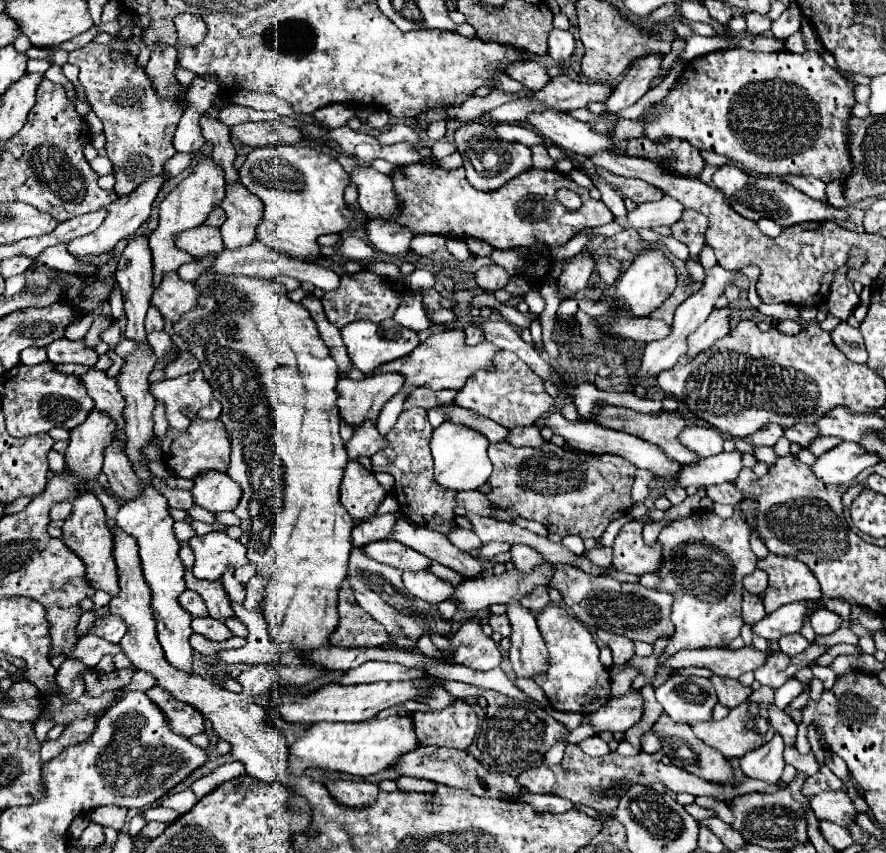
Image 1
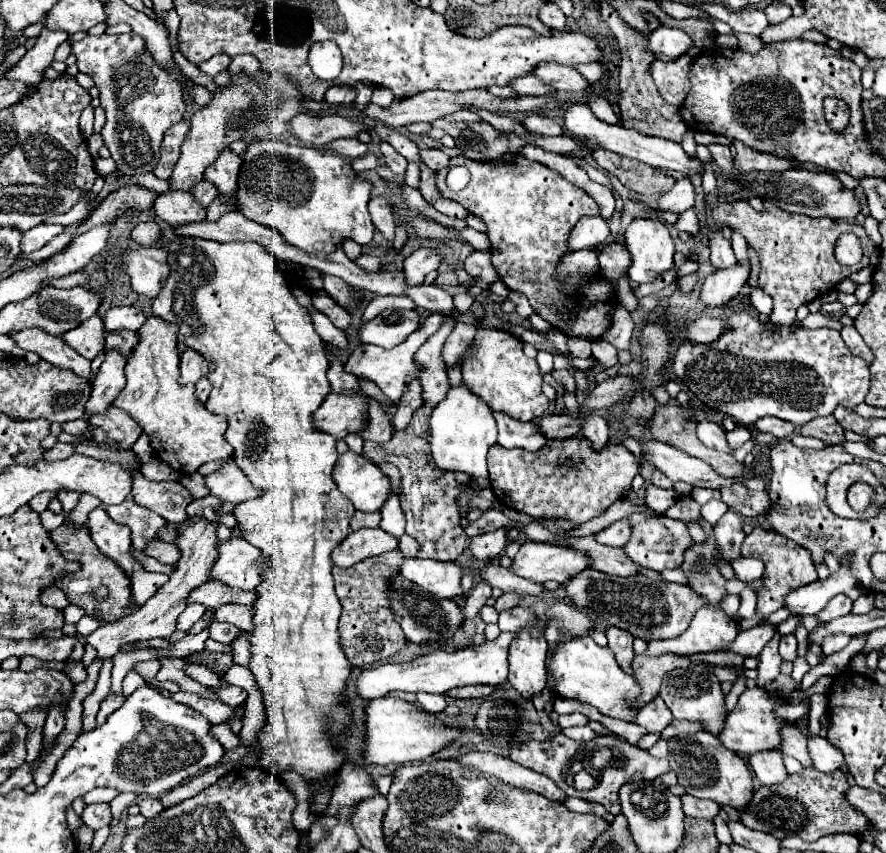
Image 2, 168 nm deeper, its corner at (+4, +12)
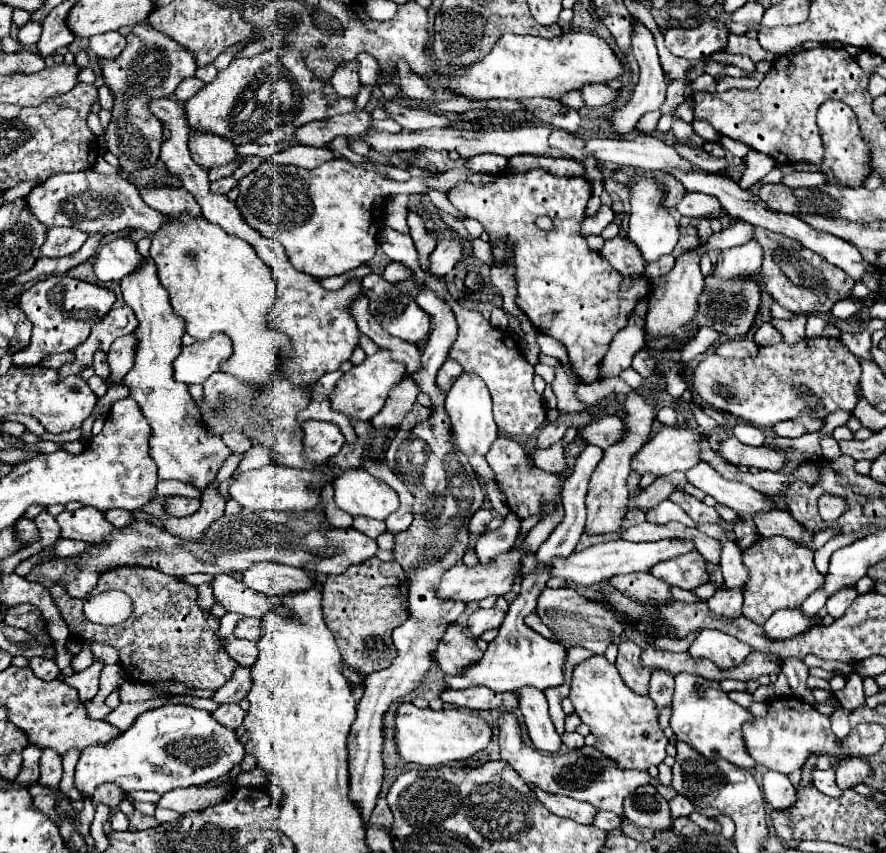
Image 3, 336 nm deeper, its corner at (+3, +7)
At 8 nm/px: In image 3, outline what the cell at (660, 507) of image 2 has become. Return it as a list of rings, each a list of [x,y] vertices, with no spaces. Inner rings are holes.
[[[670,499],[662,501],[656,509],[648,511],[648,513],[646,513],[646,521],[648,521],[648,523],[656,523],[656,525],[666,525],[666,523],[670,523],[670,521],[680,521],[680,523],[692,525],[692,527],[696,525],[696,521],[692,521],[692,519],[680,509],[680,505],[672,503]]]

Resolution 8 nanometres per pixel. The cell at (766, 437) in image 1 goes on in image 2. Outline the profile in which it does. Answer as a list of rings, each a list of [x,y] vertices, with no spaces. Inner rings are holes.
[[[767,416],[767,418],[763,418],[763,420],[759,420],[757,424],[755,424],[755,428],[759,430],[759,432],[769,432],[769,434],[773,434],[775,438],[789,438],[793,432],[795,432],[795,426],[791,424],[791,422],[785,422],[785,420],[779,420],[779,418],[775,418],[775,416]]]

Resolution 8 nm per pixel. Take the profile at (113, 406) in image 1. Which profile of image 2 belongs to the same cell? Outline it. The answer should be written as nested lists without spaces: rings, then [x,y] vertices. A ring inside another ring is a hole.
[[[29,328],[13,334],[11,338],[17,342],[19,348],[37,352],[43,360],[59,368],[67,368],[85,380],[91,378],[91,362],[85,356],[79,356],[73,348],[69,348],[59,336],[51,336],[41,328]]]

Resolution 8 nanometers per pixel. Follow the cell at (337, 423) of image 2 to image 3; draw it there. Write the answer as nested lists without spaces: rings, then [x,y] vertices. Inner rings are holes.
[[[306,421],[302,423],[302,441],[304,441],[304,457],[316,465],[324,465],[328,457],[340,451],[344,445],[344,435],[334,423],[324,421]]]

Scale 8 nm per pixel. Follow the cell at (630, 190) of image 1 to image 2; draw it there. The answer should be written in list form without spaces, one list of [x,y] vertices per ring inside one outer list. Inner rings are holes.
[[[595,150],[593,158],[597,166],[621,180],[629,190],[643,196],[659,196],[673,188],[675,180],[639,160],[631,160],[625,156],[617,156],[613,152]]]

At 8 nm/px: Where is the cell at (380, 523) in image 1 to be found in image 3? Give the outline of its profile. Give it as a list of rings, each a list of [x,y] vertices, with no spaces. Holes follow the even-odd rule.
[[[354,517],[354,525],[352,527],[362,531],[364,535],[368,535],[370,539],[376,539],[378,535],[382,535],[386,531],[384,521],[376,521],[376,519],[370,519],[370,517]]]

